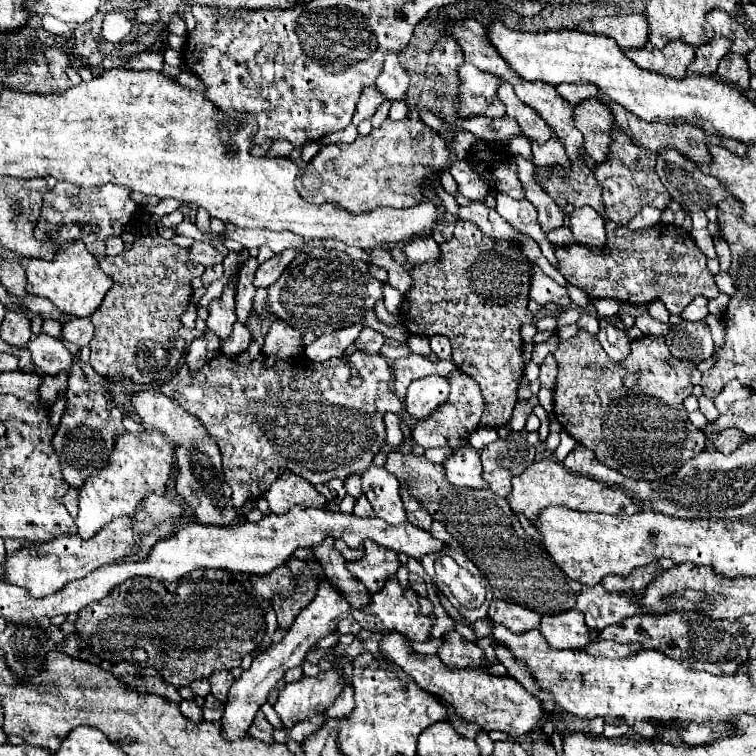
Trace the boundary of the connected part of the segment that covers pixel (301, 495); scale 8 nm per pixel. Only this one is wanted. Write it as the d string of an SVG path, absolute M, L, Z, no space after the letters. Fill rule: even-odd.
M288 469L282 471L272 485L268 485L264 497L270 503L270 511L278 515L286 513L288 505L318 507L318 509L326 507L326 497L318 493L312 483L290 473Z

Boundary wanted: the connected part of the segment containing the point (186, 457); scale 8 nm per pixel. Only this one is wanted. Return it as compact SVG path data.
M160 391L134 393L132 405L146 427L162 431L176 445L176 493L192 509L194 519L202 525L234 525L238 521L238 513L232 505L232 489L224 479L220 449L206 433L202 421Z

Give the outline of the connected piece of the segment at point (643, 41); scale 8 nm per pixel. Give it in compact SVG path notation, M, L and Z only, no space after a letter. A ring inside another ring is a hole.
M644 15L594 17L592 33L612 37L620 49L640 49L648 45L648 21Z

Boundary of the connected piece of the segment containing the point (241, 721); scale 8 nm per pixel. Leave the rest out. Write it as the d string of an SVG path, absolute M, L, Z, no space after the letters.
M320 581L316 597L300 611L300 615L294 619L292 627L286 631L286 637L278 643L272 645L270 649L262 651L260 655L254 657L252 667L248 671L242 673L240 679L234 681L232 689L228 691L228 701L224 705L224 715L222 715L222 723L224 723L224 737L226 739L240 739L246 737L248 727L254 721L256 711L260 709L260 705L266 703L268 693L278 685L278 681L282 679L282 675L290 669L290 667L300 667L304 663L306 653L328 633L332 633L336 629L336 625L340 623L340 619L344 619L346 615L352 613L352 607L348 605L348 601L344 601L342 593L338 589L332 589L332 585L328 585L328 581Z

